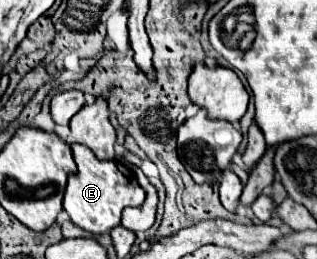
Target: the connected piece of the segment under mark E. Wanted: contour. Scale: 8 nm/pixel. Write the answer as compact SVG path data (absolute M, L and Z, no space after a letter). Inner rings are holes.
M73 143L71 149L79 171L67 179L63 209L69 213L71 221L83 231L93 235L109 233L121 223L121 213L125 207L139 207L145 201L145 191L137 187L135 173L129 171L123 163L101 161L87 145Z

